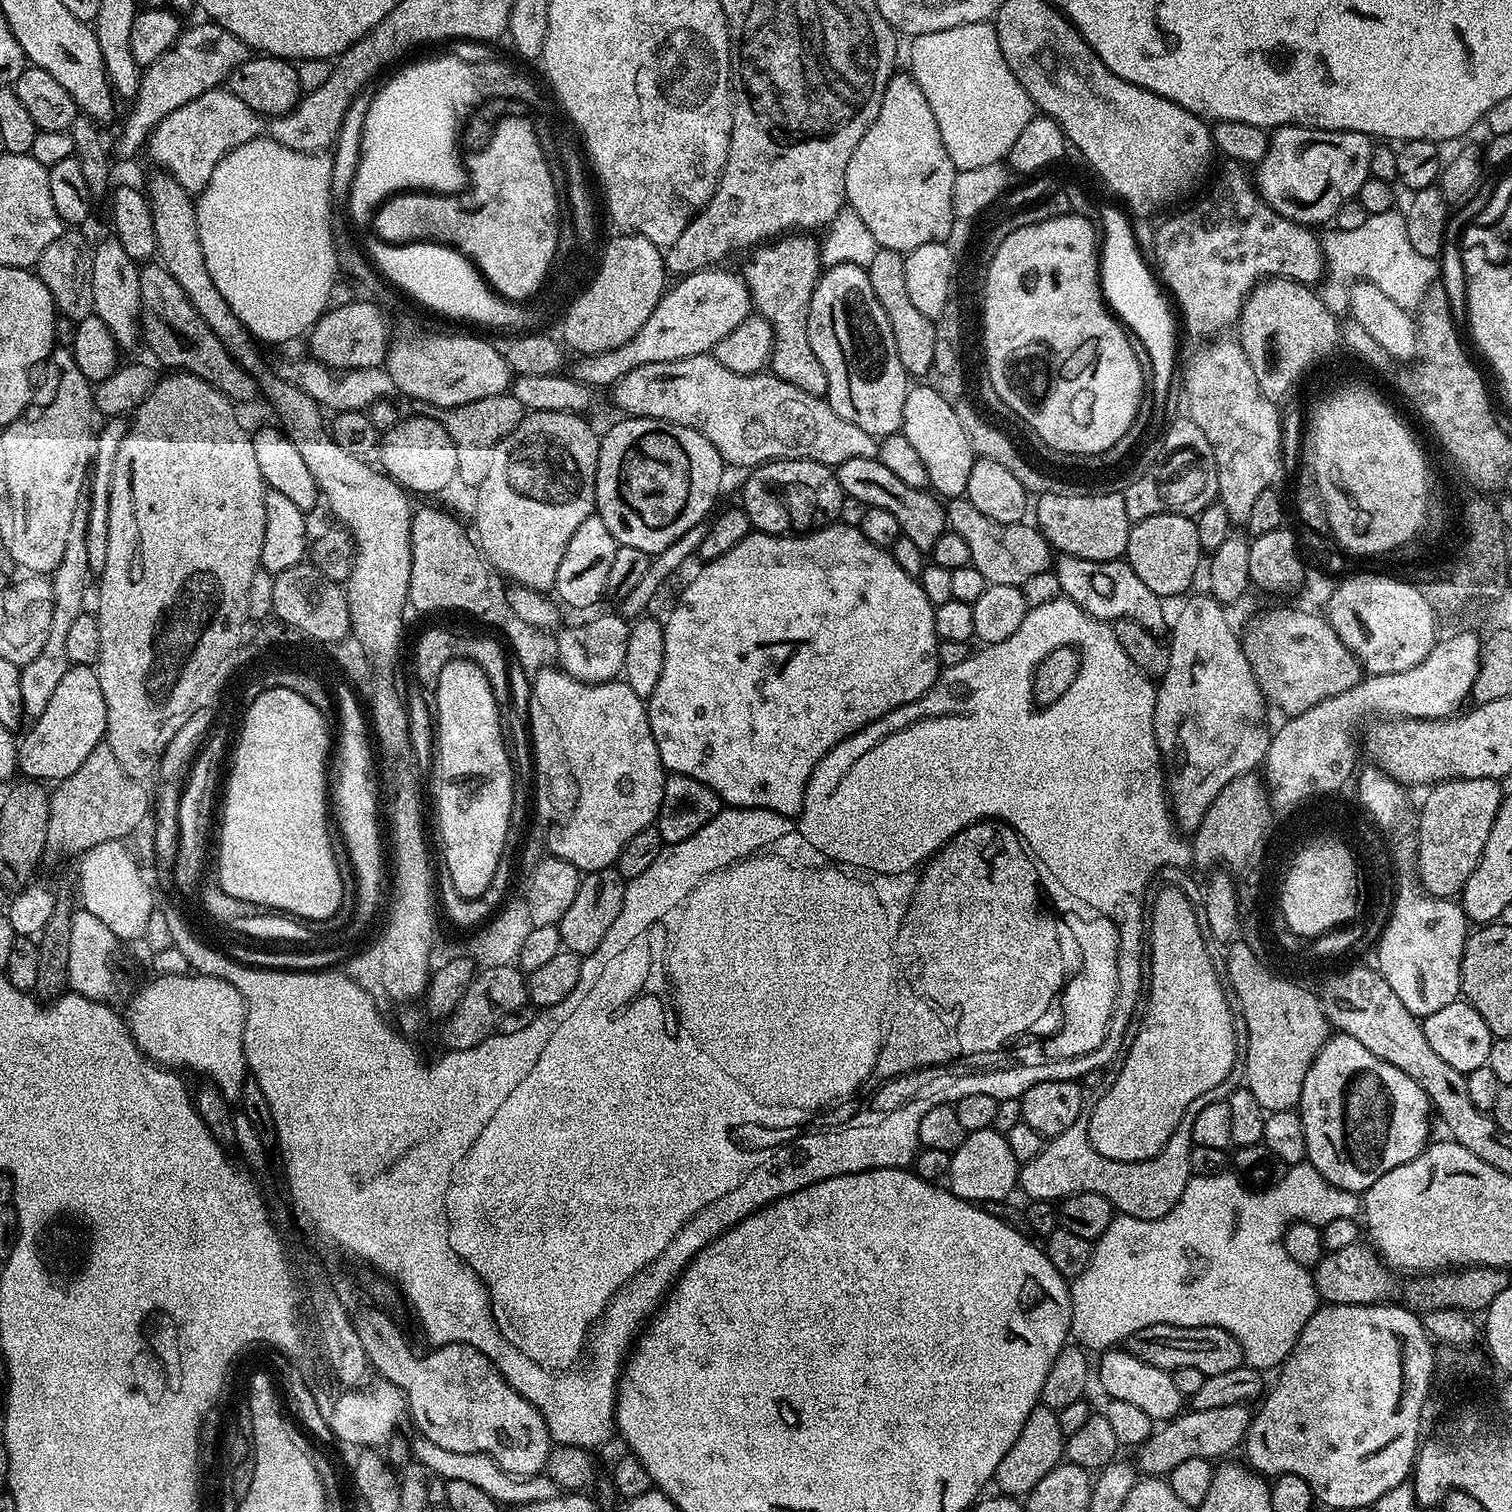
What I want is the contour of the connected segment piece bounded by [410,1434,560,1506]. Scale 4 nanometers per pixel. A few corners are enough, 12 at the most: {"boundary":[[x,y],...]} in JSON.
{"boundary":[[425,1436],[413,1459],[443,1480],[473,1482],[497,1503],[527,1506],[560,1489],[547,1473],[512,1474],[484,1452],[445,1450]]}

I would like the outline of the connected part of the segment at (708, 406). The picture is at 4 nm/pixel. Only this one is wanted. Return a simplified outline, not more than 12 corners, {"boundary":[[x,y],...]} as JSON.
{"boundary":[[712,354],[630,370],[625,417],[698,430],[725,465],[835,466],[877,437]]}

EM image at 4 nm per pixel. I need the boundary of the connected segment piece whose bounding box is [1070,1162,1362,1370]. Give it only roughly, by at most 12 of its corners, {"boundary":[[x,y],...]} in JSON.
{"boundary":[[1307,1162],[1113,1215],[1071,1281],[1089,1353],[1218,1326],[1279,1369],[1322,1304],[1293,1221],[1362,1200]]}

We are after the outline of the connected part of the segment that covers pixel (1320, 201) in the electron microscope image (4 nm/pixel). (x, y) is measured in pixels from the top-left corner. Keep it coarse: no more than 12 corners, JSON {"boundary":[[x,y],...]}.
{"boundary":[[1287,124],[1255,165],[1282,218],[1335,221],[1371,176],[1373,137]]}

